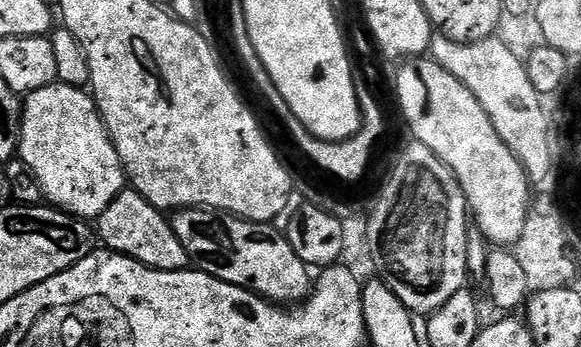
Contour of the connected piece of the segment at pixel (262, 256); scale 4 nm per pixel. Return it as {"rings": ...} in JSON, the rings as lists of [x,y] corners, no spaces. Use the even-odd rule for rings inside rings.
{"rings":[[[185,209],[171,216],[170,222],[182,249],[199,270],[252,291],[277,305],[295,305],[308,298],[314,279],[309,268],[294,253],[287,234],[266,223],[251,223],[211,209]]]}

